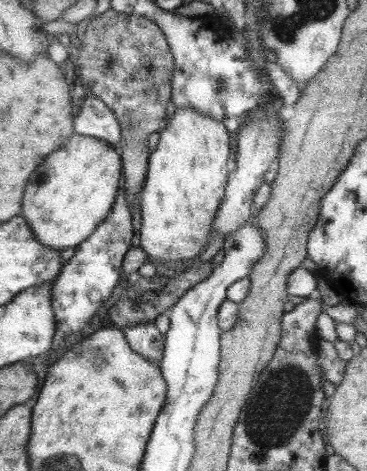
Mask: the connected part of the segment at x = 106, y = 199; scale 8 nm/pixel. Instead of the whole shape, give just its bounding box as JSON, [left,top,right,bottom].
[20,133,121,251]

